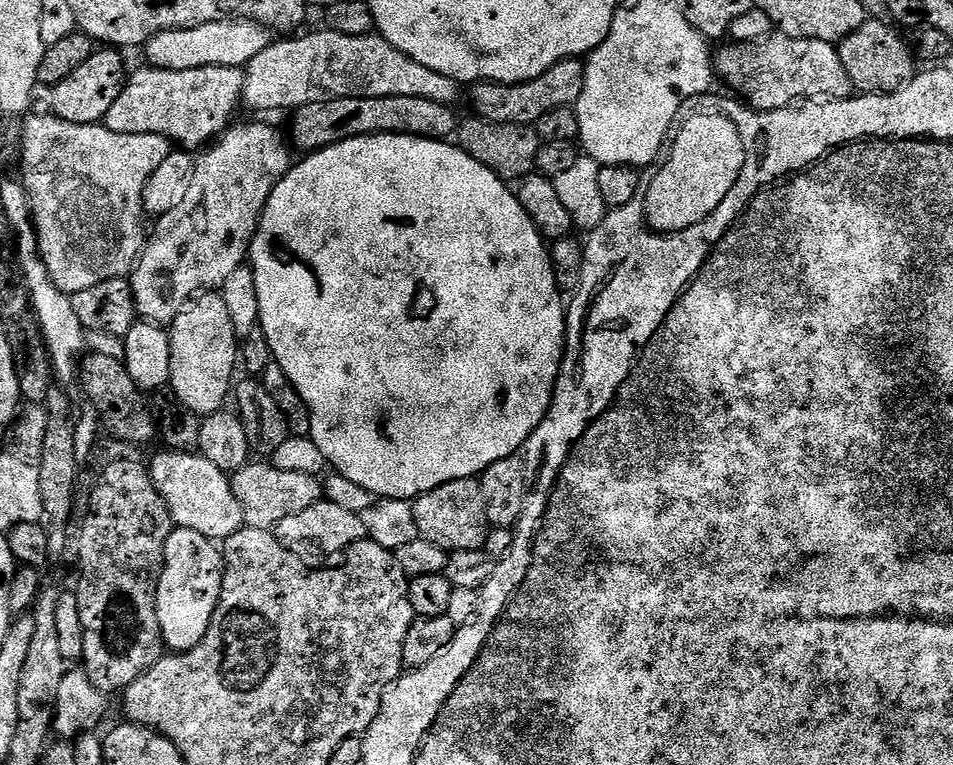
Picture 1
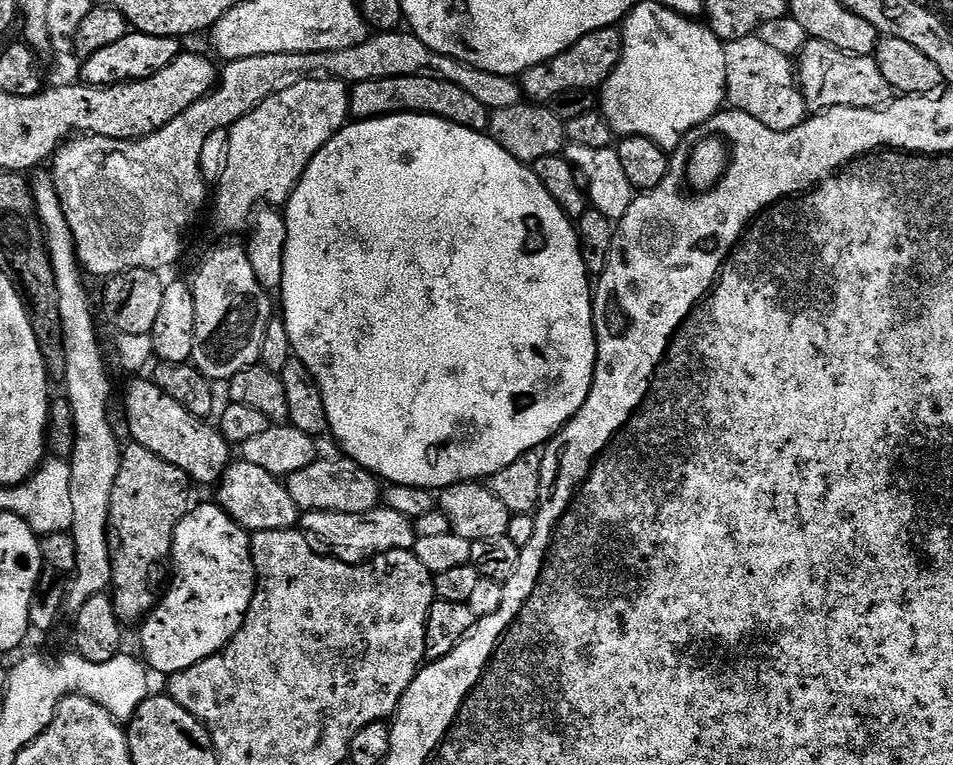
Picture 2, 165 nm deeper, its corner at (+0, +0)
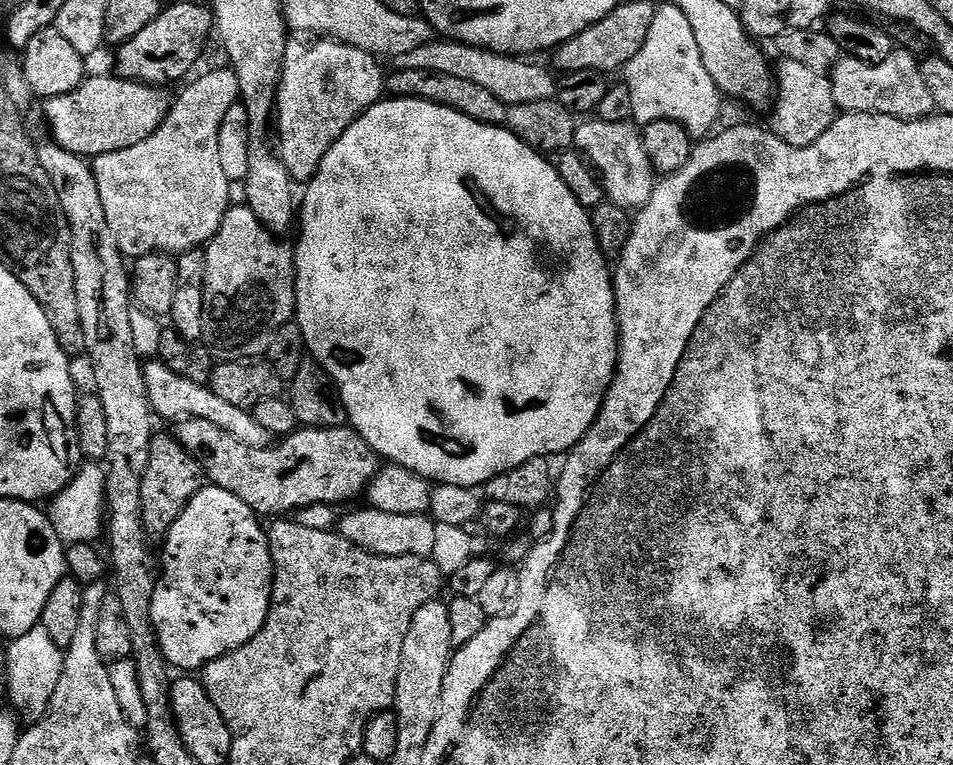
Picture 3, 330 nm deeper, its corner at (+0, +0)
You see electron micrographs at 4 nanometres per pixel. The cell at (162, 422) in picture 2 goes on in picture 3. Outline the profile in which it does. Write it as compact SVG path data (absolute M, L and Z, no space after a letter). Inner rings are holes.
M189 415L175 425L174 435L177 442L200 463L203 475L209 485L234 494L234 498L242 498L246 506L250 506L257 517L272 516L280 518L285 514L295 514L300 509L314 506L315 503L340 506L347 500L356 500L365 495L370 482L382 467L381 457L356 433L351 426L342 428L306 428L277 439L267 448L246 446L246 442L238 442L234 434L226 434L222 426L214 426L214 422L206 422L202 418Z

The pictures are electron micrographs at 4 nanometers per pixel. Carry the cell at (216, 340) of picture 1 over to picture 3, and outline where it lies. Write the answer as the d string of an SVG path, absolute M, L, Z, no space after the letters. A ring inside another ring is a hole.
M232 206L229 207L228 212L222 218L222 226L218 230L218 234L214 239L208 241L206 251L204 252L204 257L206 258L206 282L204 283L204 313L202 314L202 322L204 323L203 343L217 361L227 362L230 360L239 360L241 362L248 362L253 358L263 357L265 353L267 353L270 342L274 338L276 331L295 317L296 254L291 243L283 244L280 240L283 239L277 238L269 228L262 226L262 222L258 222L254 210L250 210L246 206L240 206L240 208Z

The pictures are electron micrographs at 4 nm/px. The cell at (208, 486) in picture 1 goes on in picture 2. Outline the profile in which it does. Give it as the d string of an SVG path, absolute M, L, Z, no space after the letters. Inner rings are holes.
M243 458L229 463L216 491L216 500L220 507L226 509L232 520L249 533L288 529L299 523L300 511L294 498L290 497L287 485L279 477L254 463L246 462Z

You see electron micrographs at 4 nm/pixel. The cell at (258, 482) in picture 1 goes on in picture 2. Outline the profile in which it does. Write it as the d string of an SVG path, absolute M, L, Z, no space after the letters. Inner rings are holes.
M318 458L306 470L298 470L293 476L287 477L286 485L290 492L290 497L294 498L299 511L305 512L341 512L342 514L362 514L382 504L382 484L378 477L370 470L358 466L358 462L347 458L340 460L324 460Z

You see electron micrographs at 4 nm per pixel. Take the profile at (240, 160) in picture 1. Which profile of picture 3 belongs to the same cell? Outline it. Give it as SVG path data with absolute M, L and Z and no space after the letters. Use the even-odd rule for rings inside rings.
M292 38L286 46L284 69L276 95L274 128L278 133L278 151L286 170L297 185L307 185L314 178L322 158L330 146L351 126L367 108L380 103L386 92L386 72L380 69L381 61L366 50L327 38Z

